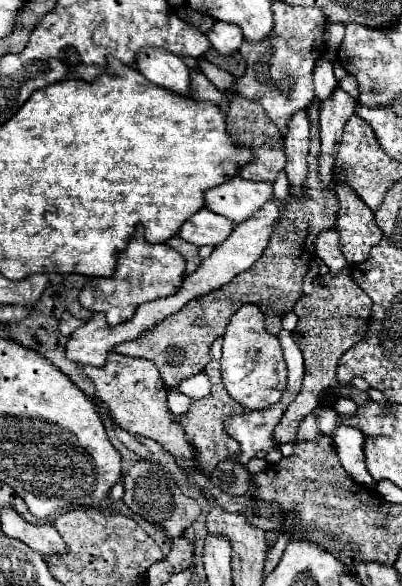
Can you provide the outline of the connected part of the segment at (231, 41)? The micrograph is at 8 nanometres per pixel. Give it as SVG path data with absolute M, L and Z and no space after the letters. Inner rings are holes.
M215 21L207 37L221 55L235 55L239 47L243 45L243 33L239 31L239 27L231 23L223 23L223 21Z

